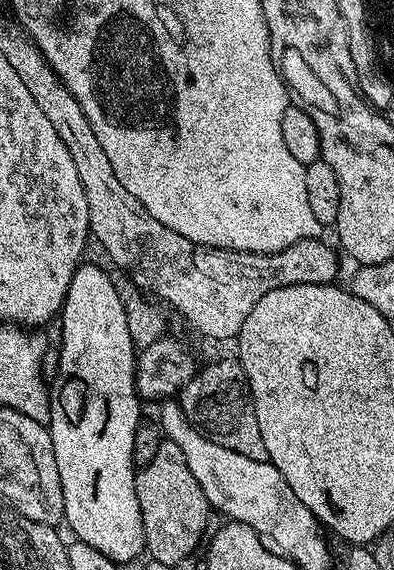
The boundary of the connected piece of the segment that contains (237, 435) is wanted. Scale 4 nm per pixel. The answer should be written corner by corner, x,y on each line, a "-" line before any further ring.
239,360
212,361
208,366
197,368
195,375
186,383
178,394
178,400
188,422
203,437
209,437
214,443
222,443
222,447
230,447
230,451
238,451
238,455
246,455
246,459
268,460
266,443
262,443
262,431
258,431
258,415
254,415
252,392
248,386
248,376

